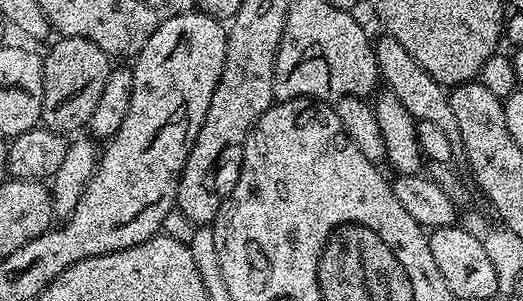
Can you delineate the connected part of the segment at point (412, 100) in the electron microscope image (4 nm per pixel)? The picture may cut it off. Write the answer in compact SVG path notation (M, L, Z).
M381 35L381 38L376 38L373 50L377 60L377 72L384 88L393 93L395 99L399 99L399 103L403 103L403 107L407 107L407 111L412 115L414 121L436 123L447 134L454 158L464 158L463 135L459 135L459 122L455 120L455 111L451 111L446 86L431 79L431 75L427 75L427 71L423 71L423 67L419 67L419 63L415 63L415 59L403 48L403 43L399 43L399 39Z

